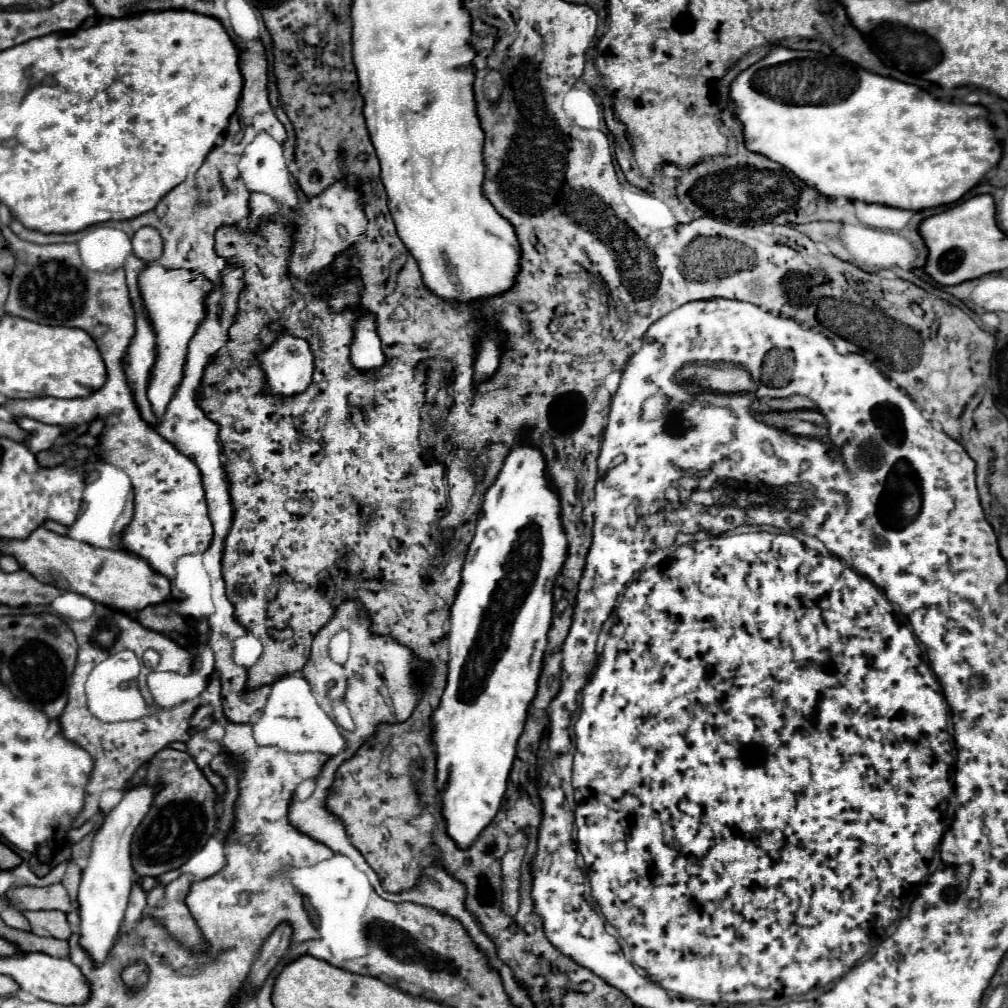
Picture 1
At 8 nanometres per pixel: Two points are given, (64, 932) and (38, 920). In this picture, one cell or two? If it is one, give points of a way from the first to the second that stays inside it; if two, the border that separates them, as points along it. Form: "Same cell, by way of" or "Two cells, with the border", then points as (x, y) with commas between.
Same cell, by way of (51, 924)

